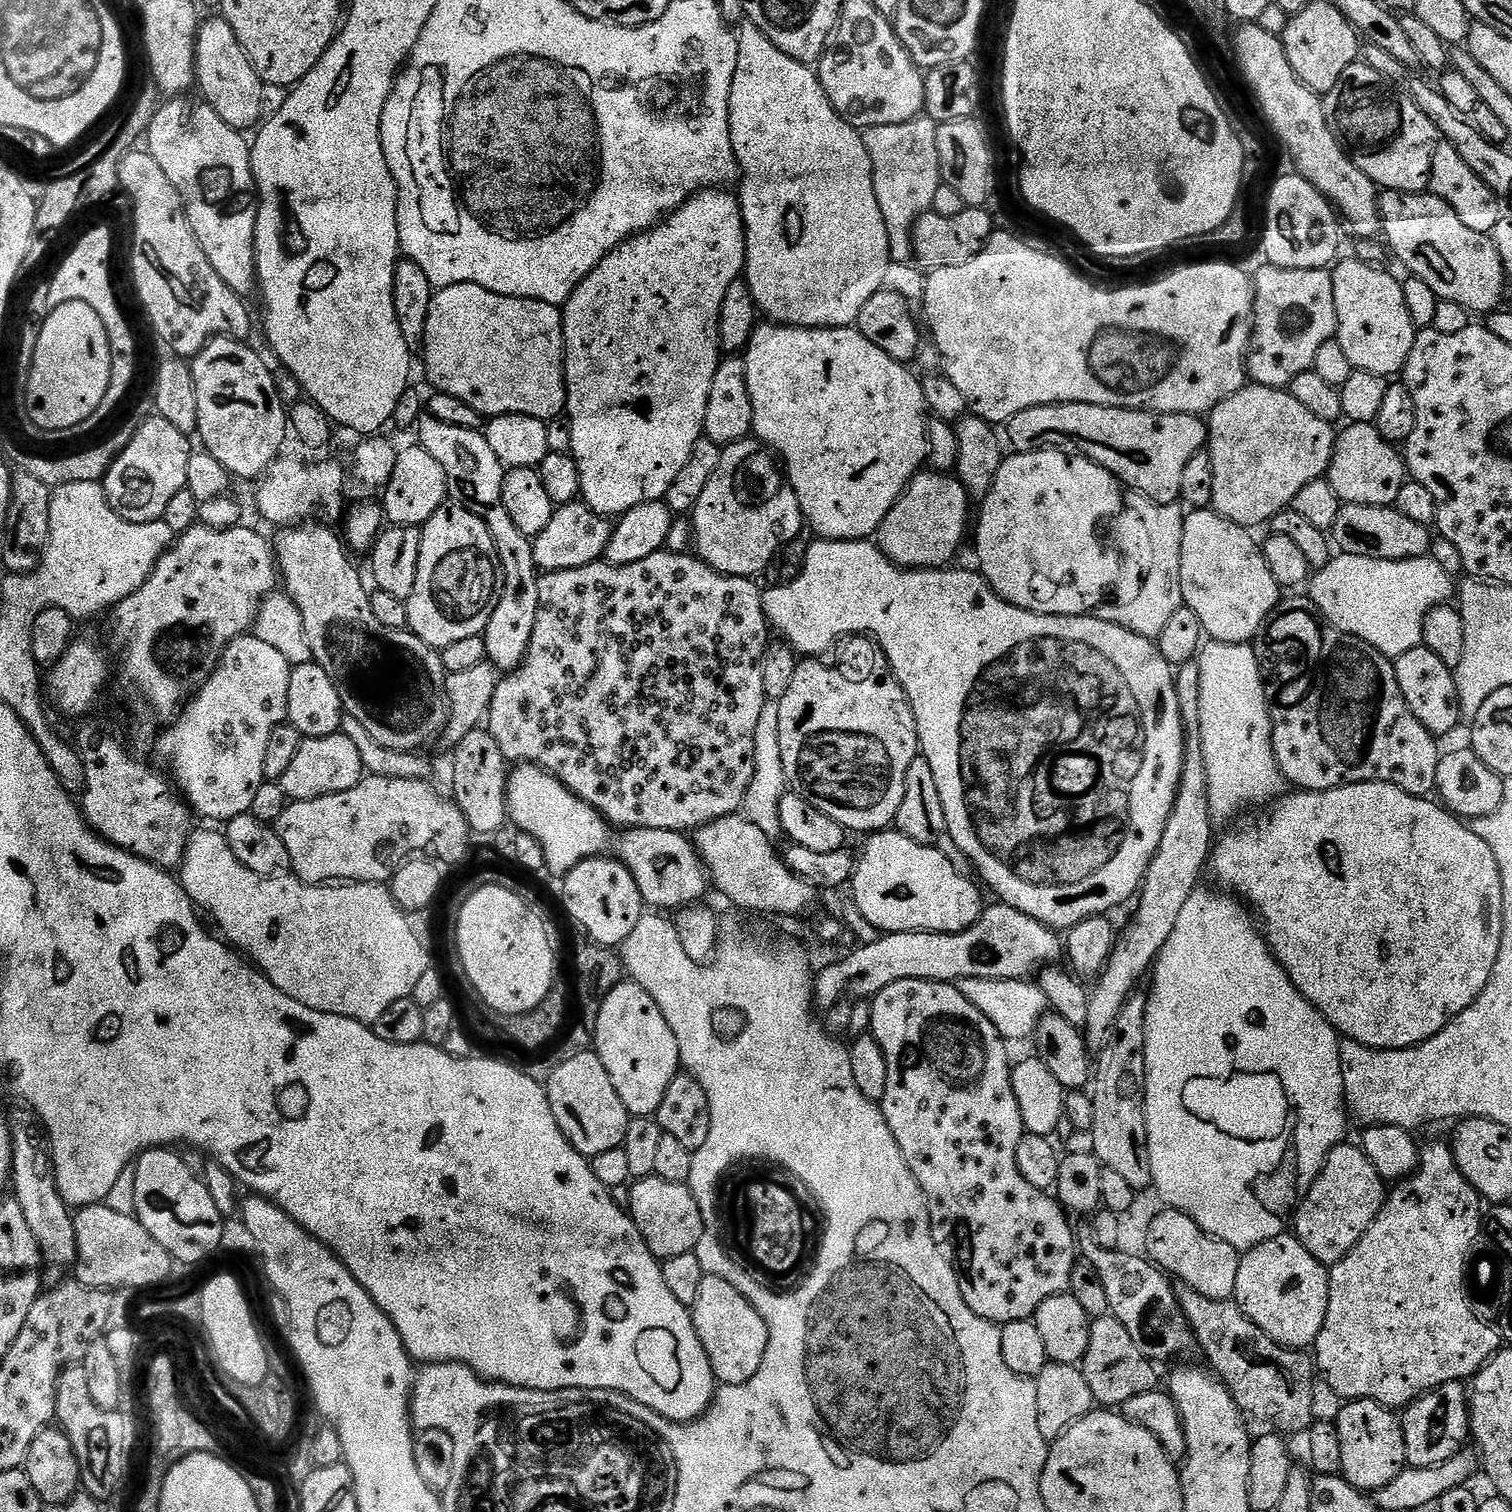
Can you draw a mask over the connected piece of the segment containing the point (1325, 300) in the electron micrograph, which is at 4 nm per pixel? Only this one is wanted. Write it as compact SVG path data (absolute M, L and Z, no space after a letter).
M1265 263L1264 268L1254 272L1254 310L1252 311L1252 346L1248 353L1246 376L1253 384L1267 388L1287 389L1298 374L1312 371L1314 357L1322 342L1333 339L1336 334L1336 307L1334 306L1334 282L1328 268L1290 270Z

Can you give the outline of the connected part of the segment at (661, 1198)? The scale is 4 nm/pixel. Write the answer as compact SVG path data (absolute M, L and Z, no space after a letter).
M653 1174L644 1180L635 1181L631 1190L630 1215L657 1260L663 1262L678 1258L678 1254L695 1252L704 1233L704 1219L687 1184L666 1182L666 1178L658 1178Z

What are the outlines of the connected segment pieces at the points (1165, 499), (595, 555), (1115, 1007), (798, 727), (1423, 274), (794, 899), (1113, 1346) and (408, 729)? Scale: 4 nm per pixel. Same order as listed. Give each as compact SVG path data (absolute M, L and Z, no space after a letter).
M1047 404L1022 410L1006 425L1008 440L1016 452L1040 452L1043 448L1059 448L1093 460L1098 466L1110 470L1125 489L1144 496L1156 504L1174 504L1180 500L1182 470L1194 458L1205 451L1208 442L1208 426L1201 417L1165 412L1141 412L1139 408L1107 408L1097 404Z
M583 502L559 505L552 513L550 526L546 526L546 530L542 530L542 534L532 540L537 569L541 573L557 572L597 563L610 542L613 527L613 521L609 517L599 516Z
M1199 663L1179 665L1174 675L1178 710L1186 733L1182 778L1178 794L1174 798L1174 810L1170 810L1166 830L1162 830L1162 842L1158 842L1158 850L1140 886L1132 925L1125 932L1119 933L1108 964L1095 981L1096 989L1093 987L1090 992L1090 1011L1082 1031L1084 1039L1088 1041L1089 1049L1096 1054L1106 1046L1114 1030L1114 1022L1118 1022L1118 1010L1122 1010L1122 1006L1132 997L1133 992L1141 987L1140 979L1144 975L1144 979L1149 975L1154 961L1160 957L1162 946L1166 946L1166 938L1174 934L1174 925L1182 915L1182 906L1186 906L1190 894L1194 894L1196 889L1201 887L1200 875L1209 867L1214 847L1214 835L1212 836L1214 821L1210 814L1206 758L1202 754L1198 718L1198 682L1202 682Z
M860 634L841 640L844 641L832 653L830 653L831 651L827 653L827 656L829 655L828 664L823 664L820 658L801 659L794 670L794 678L790 681L790 690L786 690L786 694L778 702L780 705L778 710L778 746L782 746L782 766L791 791L806 798L810 802L810 806L818 806L818 810L822 810L822 814L830 814L830 818L834 818L834 822L841 824L849 833L883 832L891 829L896 823L898 806L902 806L902 794L906 794L906 770L910 770L910 762L914 762L914 758L918 754L920 735L916 729L914 710L910 706L908 695L898 682L898 678L893 674L880 645L876 643L875 639L865 638Z
M1383 191L1379 202L1381 233L1387 247L1415 279L1426 282L1442 300L1458 302L1470 314L1495 312L1504 300L1504 263L1491 235L1470 230L1462 218L1442 202L1423 192Z
M737 814L718 818L709 824L703 824L702 827L695 829L694 843L697 852L700 853L709 873L711 883L729 900L732 904L737 904L740 908L749 908L752 912L769 912L776 916L781 912L784 916L796 916L799 912L808 912L816 904L817 889L813 888L790 866L786 866L783 855L774 845L773 837L762 834L758 826L754 826L747 815Z
M1109 1314L1092 1320L1090 1346L1086 1346L1082 1371L1097 1405L1116 1410L1138 1394L1157 1391L1156 1368L1157 1365L1142 1354L1142 1350L1138 1350L1138 1342L1130 1338L1130 1330L1126 1330L1116 1316Z
M320 522L307 526L288 526L277 540L274 540L276 566L282 577L283 591L298 606L302 614L302 624L306 626L306 642L310 642L312 660L334 678L340 697L344 700L347 715L358 718L366 726L374 742L395 752L415 752L424 750L427 744L441 739L448 724L450 705L444 689L446 673L440 652L426 646L422 638L410 631L390 630L374 618L370 610L372 601L369 589L364 589L364 580L358 569L352 565L353 557L345 541L336 536Z

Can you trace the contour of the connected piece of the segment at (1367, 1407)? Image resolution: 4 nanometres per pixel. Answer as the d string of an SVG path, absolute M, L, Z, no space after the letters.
M1349 1400L1345 1403L1344 1408L1338 1414L1338 1418L1334 1421L1336 1429L1338 1430L1338 1438L1342 1442L1342 1475L1348 1483L1353 1484L1354 1487L1360 1489L1364 1494L1375 1494L1379 1492L1382 1486L1386 1486L1386 1482L1394 1482L1394 1478L1398 1478L1398 1474L1406 1466L1406 1442L1404 1441L1404 1425L1401 1417L1397 1415L1393 1409L1384 1408L1378 1402L1373 1400Z

